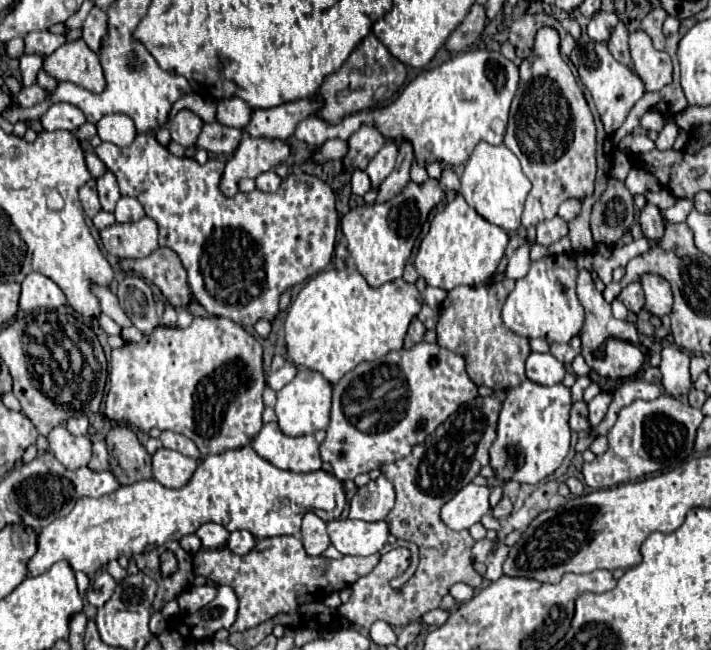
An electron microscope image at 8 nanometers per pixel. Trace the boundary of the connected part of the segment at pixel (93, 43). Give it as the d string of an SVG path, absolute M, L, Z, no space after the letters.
M96 6L90 10L90 14L88 14L86 22L84 22L84 42L94 52L98 52L98 48L100 48L100 40L102 40L104 32L106 32L106 22L108 22L106 12L96 8Z

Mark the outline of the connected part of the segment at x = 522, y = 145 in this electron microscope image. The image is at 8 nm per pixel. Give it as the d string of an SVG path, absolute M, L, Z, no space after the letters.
M542 28L536 34L534 54L522 64L520 88L512 100L504 136L504 144L518 156L524 174L532 182L522 214L524 228L554 218L564 200L584 200L594 192L596 126L572 70L560 56L558 44L558 32L552 28Z

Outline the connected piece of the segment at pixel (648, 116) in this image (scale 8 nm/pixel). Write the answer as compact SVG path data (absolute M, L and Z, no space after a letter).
M646 112L646 114L642 116L642 126L644 126L646 130L656 130L656 132L660 132L660 130L664 128L664 124L666 124L666 120L664 120L664 116L662 116L660 112Z

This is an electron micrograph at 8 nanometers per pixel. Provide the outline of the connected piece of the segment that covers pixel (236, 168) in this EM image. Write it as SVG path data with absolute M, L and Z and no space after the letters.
M244 136L234 156L224 164L224 174L220 180L222 194L234 196L242 178L256 178L258 174L272 170L274 166L284 162L288 154L288 144L282 140Z

